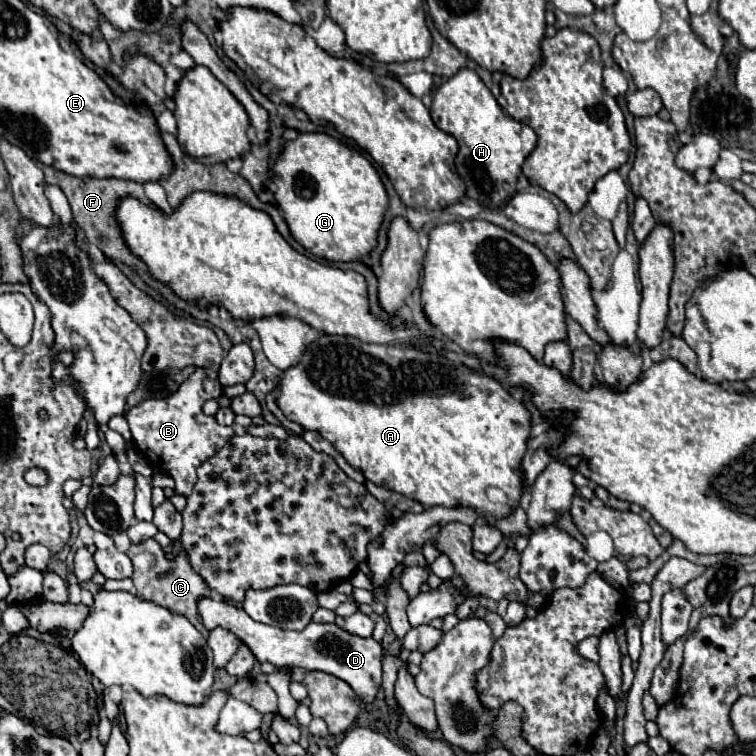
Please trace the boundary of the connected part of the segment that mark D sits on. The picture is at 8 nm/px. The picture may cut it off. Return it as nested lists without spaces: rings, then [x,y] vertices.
[[[216,597],[212,599],[202,599],[198,603],[198,611],[202,617],[202,625],[212,631],[216,627],[224,627],[232,631],[240,641],[244,641],[256,659],[270,661],[276,667],[304,667],[308,671],[324,671],[340,677],[346,681],[356,695],[364,703],[372,703],[378,695],[380,683],[382,683],[382,643],[374,641],[372,637],[356,637],[350,635],[348,631],[340,629],[338,625],[322,625],[322,623],[310,623],[304,631],[286,631],[286,629],[276,629],[270,625],[260,625],[258,621],[252,621],[244,609],[236,609]]]

